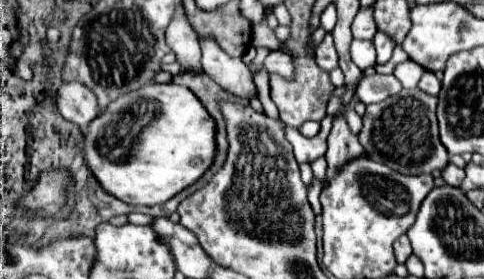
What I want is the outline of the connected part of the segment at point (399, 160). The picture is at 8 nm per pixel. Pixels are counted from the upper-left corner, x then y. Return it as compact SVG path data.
M401 89L397 95L387 97L381 103L369 105L363 115L363 129L359 133L359 143L365 147L365 153L405 175L431 173L443 169L449 161L449 153L439 141L439 127L435 117L437 97L421 89Z

